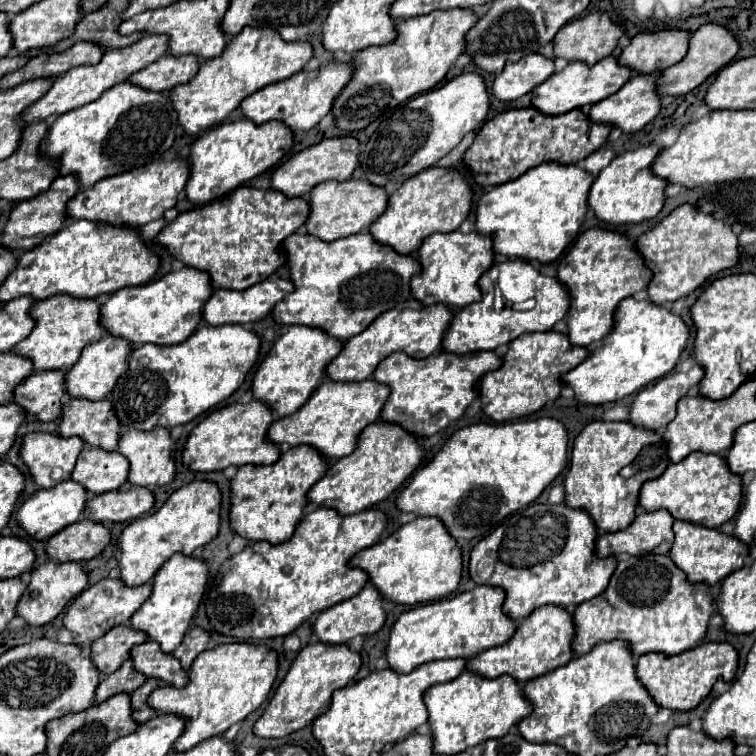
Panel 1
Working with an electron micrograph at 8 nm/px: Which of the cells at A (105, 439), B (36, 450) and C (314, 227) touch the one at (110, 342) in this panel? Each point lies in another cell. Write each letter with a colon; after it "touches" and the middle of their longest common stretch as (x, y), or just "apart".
A: touches (88, 399)
B: apart
C: apart

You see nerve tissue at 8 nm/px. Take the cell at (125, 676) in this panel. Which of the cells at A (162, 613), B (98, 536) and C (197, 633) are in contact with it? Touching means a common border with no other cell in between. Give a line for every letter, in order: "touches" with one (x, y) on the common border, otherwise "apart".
A: apart
B: apart
C: apart

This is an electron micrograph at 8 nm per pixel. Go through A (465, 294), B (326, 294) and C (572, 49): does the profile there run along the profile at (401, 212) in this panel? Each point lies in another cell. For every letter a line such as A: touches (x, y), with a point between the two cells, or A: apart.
A: touches (430, 235)
B: touches (389, 245)
C: apart

